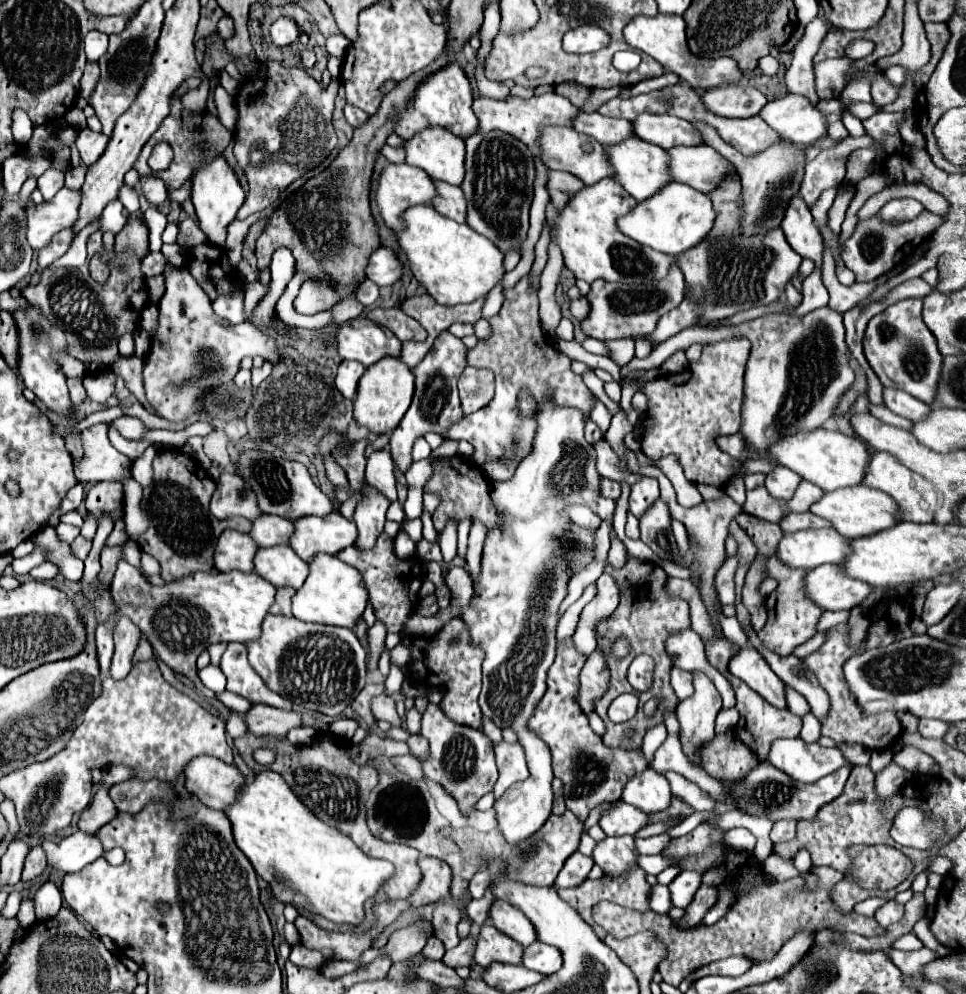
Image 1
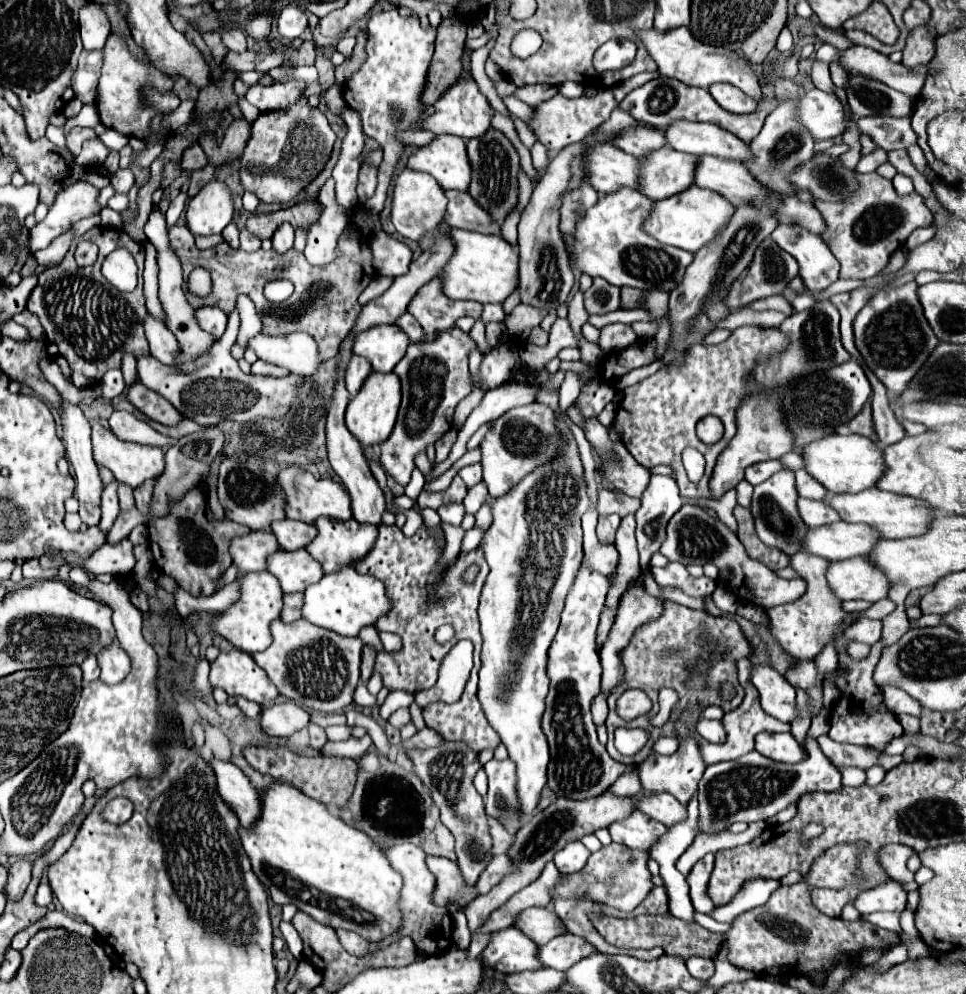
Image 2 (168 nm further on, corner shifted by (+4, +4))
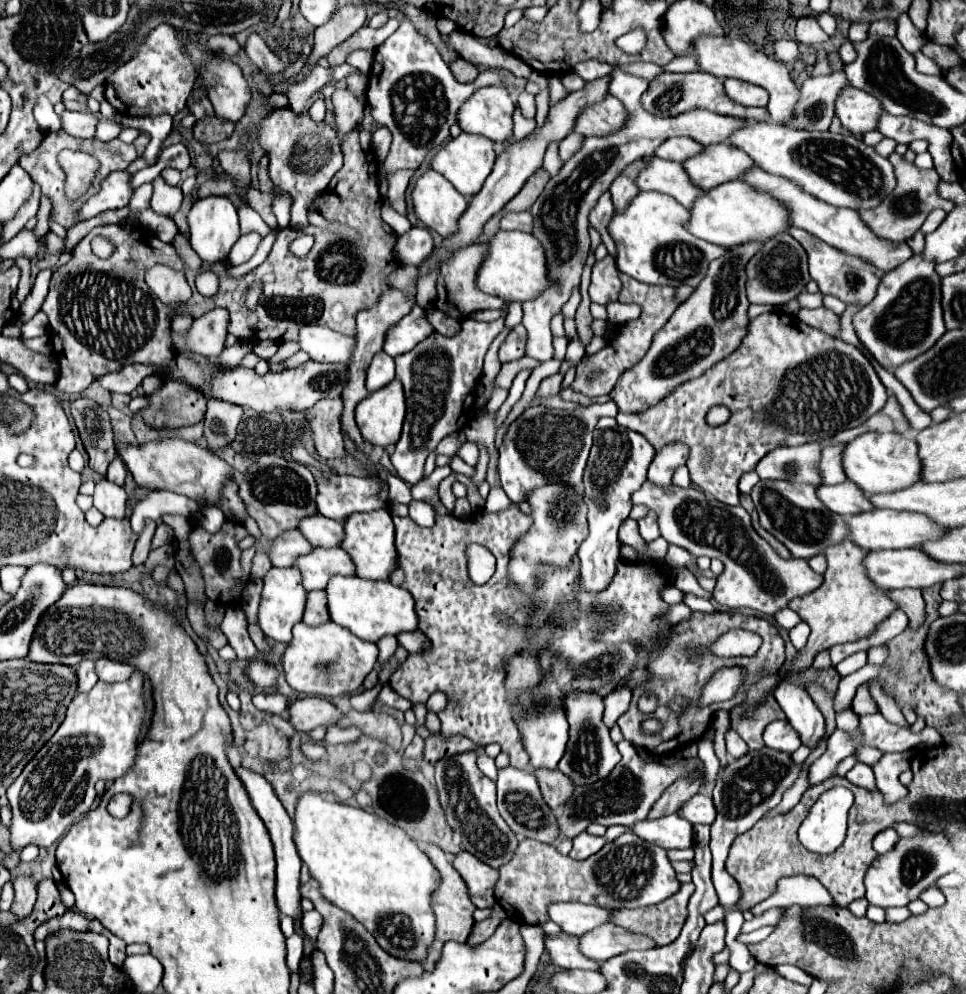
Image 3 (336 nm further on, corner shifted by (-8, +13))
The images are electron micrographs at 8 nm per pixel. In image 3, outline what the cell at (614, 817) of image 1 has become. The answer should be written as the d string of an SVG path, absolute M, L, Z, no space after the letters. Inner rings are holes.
M679 814L663 816L659 820L641 820L633 828L633 834L639 838L657 844L665 850L669 848L691 848L693 846L693 828L691 822Z

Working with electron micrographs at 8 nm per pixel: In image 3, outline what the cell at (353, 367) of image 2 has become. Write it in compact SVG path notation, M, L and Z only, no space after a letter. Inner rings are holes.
M379 352L367 372L367 390L375 392L383 386L387 386L395 378L395 362L385 352Z

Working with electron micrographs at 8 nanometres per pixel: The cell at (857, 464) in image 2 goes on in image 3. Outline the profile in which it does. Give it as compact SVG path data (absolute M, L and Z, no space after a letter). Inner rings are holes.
M867 432L855 440L851 440L843 452L843 466L849 480L853 480L867 496L875 492L897 492L899 488L909 488L921 480L921 466L915 440L889 432Z

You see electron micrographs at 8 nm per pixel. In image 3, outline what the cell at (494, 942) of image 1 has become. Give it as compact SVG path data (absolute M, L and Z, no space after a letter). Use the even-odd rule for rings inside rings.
M561 932L557 936L547 936L545 950L551 954L553 964L561 966L561 968L583 968L583 970L601 968L601 964L597 960L591 960L579 952L579 938L569 936L565 932Z

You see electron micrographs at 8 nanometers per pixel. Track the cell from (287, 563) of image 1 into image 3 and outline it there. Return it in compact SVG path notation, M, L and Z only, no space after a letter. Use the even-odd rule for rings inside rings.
M315 548L311 554L299 556L295 564L303 574L305 590L325 590L331 576L353 576L355 564L343 548Z

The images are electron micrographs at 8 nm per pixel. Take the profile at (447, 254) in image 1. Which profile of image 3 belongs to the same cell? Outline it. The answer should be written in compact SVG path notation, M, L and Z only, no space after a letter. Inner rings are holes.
M499 230L489 240L489 258L483 262L477 276L479 290L491 296L499 296L503 302L511 304L535 300L535 296L539 296L547 284L551 284L551 280L547 280L547 260L543 246L539 240L535 240L535 236L525 232Z

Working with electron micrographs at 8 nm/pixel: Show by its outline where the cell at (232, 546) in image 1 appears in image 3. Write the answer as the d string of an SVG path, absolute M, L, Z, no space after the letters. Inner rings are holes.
M289 530L271 542L269 558L271 558L273 566L285 568L285 566L293 566L299 556L303 556L311 550L313 550L313 546L307 542L307 538L299 530Z

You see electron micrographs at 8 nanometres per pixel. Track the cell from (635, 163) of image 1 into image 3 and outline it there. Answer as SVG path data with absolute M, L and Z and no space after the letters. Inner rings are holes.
M715 144L703 148L701 154L683 162L683 166L693 184L703 190L711 190L723 182L737 180L743 172L747 172L747 168L755 168L755 162L731 144Z

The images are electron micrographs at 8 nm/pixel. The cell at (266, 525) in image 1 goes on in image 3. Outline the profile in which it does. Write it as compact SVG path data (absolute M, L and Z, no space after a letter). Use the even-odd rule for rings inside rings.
M321 514L301 520L299 530L315 548L335 548L339 546L339 540L343 540L343 522L325 518Z

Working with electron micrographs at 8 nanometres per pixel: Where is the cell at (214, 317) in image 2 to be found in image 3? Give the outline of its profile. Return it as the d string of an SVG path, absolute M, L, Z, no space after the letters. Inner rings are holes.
M215 308L207 316L195 320L189 332L176 334L171 331L173 347L177 352L191 350L207 358L215 358L221 354L225 336L227 336L227 312L223 308Z

